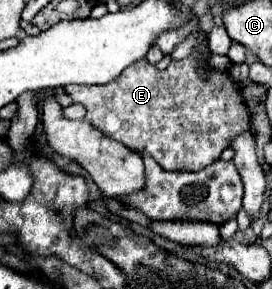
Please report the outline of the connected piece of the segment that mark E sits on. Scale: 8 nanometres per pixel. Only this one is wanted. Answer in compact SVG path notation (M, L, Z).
M141 58L125 68L125 72L121 72L121 76L109 84L69 84L65 86L65 90L73 98L73 102L87 108L85 120L89 120L89 124L93 124L105 136L125 144L133 152L149 152L163 170L199 172L213 164L221 156L221 152L229 148L233 136L249 130L249 110L233 78L227 72L213 72L211 78L203 80L199 76L199 64L195 62L195 58L171 60L169 68L163 72Z

